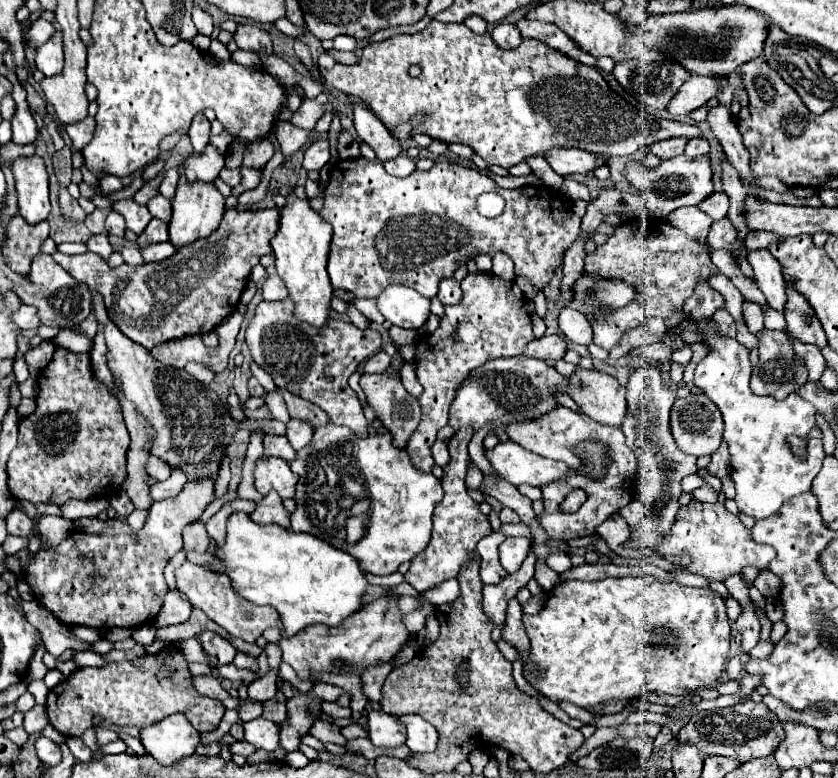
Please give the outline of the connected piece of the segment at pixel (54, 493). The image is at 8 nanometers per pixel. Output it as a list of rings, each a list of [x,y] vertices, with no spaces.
[[[56,348],[52,362],[38,376],[38,386],[36,410],[20,420],[18,446],[12,450],[8,460],[8,488],[12,496],[32,504],[54,502],[60,506],[72,498],[88,500],[92,496],[118,494],[122,480],[126,478],[126,450],[130,436],[124,426],[124,418],[118,412],[116,398],[92,374],[90,354],[80,356]]]

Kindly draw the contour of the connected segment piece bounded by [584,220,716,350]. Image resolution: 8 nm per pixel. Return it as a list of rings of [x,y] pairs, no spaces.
[[[628,220],[616,226],[616,230],[606,236],[606,242],[602,246],[598,246],[594,252],[586,254],[584,258],[584,270],[596,274],[598,278],[620,278],[628,284],[632,284],[636,288],[636,300],[626,306],[620,308],[612,314],[604,314],[598,312],[598,320],[592,324],[594,326],[594,342],[598,346],[602,346],[604,350],[610,350],[612,346],[618,344],[620,336],[630,330],[630,328],[638,328],[642,324],[644,318],[650,316],[660,316],[660,318],[668,318],[674,310],[682,310],[682,304],[690,298],[694,286],[698,280],[706,280],[708,274],[716,272],[716,266],[710,260],[708,254],[708,246],[700,246],[698,242],[694,242],[690,236],[686,236],[682,230],[672,228],[668,222],[660,222],[660,224],[646,224],[640,220]]]

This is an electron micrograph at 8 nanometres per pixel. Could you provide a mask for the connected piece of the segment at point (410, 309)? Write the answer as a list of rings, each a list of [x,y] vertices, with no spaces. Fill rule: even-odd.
[[[402,284],[386,286],[376,304],[388,322],[402,328],[420,328],[430,316],[430,300]]]

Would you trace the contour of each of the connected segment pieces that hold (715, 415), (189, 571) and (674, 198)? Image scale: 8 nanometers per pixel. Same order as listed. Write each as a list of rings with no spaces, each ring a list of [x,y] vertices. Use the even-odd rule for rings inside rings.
[[[704,396],[678,398],[672,406],[670,426],[678,448],[686,454],[710,456],[722,444],[720,410]]]
[[[184,562],[178,570],[176,570],[176,584],[178,588],[188,596],[190,604],[194,608],[200,608],[206,612],[206,616],[210,620],[214,620],[216,624],[220,624],[222,628],[226,628],[232,636],[242,638],[246,642],[256,642],[258,636],[262,636],[262,632],[266,628],[280,628],[280,616],[270,605],[256,606],[252,602],[248,602],[246,598],[242,598],[234,588],[232,588],[232,580],[226,574],[218,574],[218,572],[210,572],[204,566],[192,564],[192,562]]]
[[[680,154],[676,158],[660,162],[656,168],[646,168],[640,162],[630,162],[624,174],[638,188],[640,194],[646,194],[646,204],[648,204],[650,214],[660,220],[664,220],[676,208],[700,204],[704,198],[708,198],[714,192],[712,164],[710,164],[708,154],[698,156],[698,158],[688,158],[686,154]]]

